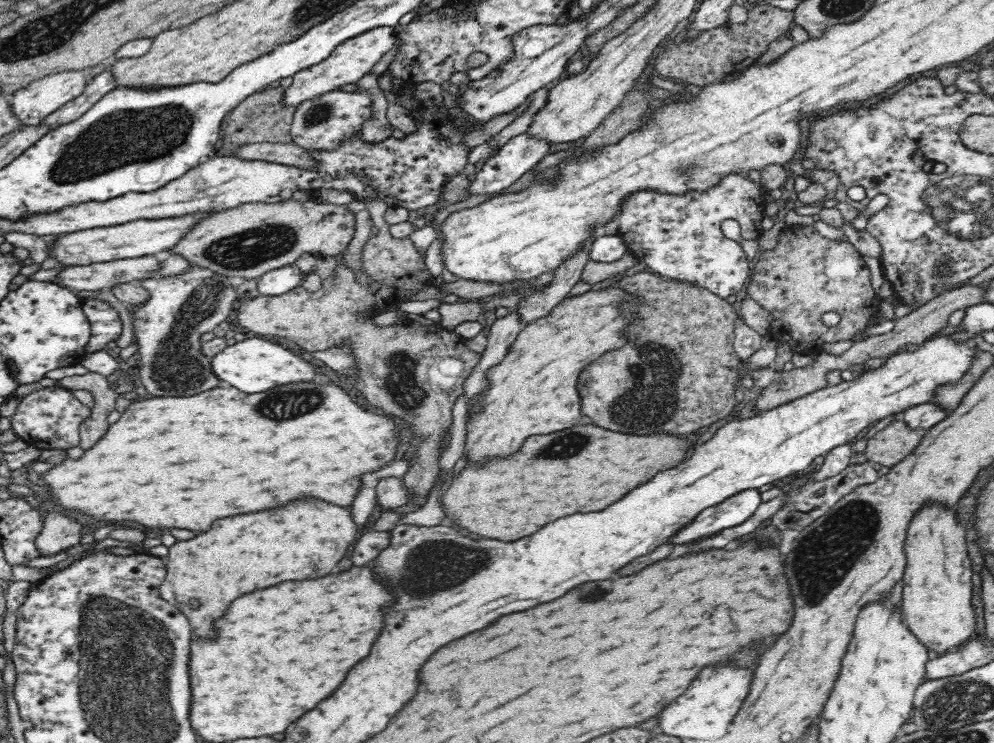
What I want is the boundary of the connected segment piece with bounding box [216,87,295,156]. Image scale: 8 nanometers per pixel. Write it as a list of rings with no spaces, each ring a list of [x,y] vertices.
[[[282,87],[271,88],[261,93],[254,93],[243,100],[234,110],[228,114],[228,120],[224,122],[224,138],[220,140],[220,145],[216,154],[220,156],[233,156],[234,148],[240,145],[252,143],[284,143],[292,142],[290,124],[292,124],[295,107],[281,104],[285,89]]]

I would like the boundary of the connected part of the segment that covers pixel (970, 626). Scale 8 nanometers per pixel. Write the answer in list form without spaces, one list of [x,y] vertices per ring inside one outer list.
[[[928,503],[912,517],[904,544],[906,566],[900,613],[902,623],[931,652],[950,652],[964,644],[974,632],[972,564],[966,552],[966,528],[958,524],[955,508]]]

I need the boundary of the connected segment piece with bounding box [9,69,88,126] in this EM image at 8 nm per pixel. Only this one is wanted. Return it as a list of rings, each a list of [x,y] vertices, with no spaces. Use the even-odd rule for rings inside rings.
[[[68,70],[34,80],[9,96],[12,114],[26,126],[36,126],[82,94],[87,85],[86,70]]]

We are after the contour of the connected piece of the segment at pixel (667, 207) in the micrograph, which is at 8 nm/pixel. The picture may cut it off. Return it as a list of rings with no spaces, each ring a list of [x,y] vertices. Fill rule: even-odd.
[[[730,172],[716,185],[708,191],[689,191],[686,195],[640,191],[634,196],[628,196],[628,200],[624,200],[624,206],[620,208],[618,234],[627,244],[628,250],[639,261],[646,262],[650,272],[669,276],[676,281],[696,284],[724,299],[744,288],[748,274],[750,274],[750,266],[742,244],[725,236],[720,229],[720,224],[728,218],[737,220],[741,237],[744,240],[756,240],[763,232],[760,221],[765,217],[768,207],[766,193],[762,192],[761,188],[749,179],[747,174]]]

